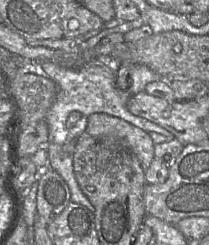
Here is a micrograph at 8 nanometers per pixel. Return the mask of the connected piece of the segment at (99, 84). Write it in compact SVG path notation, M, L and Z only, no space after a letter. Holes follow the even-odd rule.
M35 61L34 69L53 80L58 87L56 99L46 115L49 128L49 141L58 145L65 145L86 132L88 117L95 113L105 113L118 117L126 122L151 133L157 132L172 140L175 136L166 128L143 117L132 114L127 108L129 98L139 92L145 92L147 84L161 78L156 72L145 65L136 65L132 68L132 84L127 90L121 90L116 83L117 68L115 64L87 64L77 69L65 68L54 61ZM79 112L82 118L73 127L67 127L71 113Z

